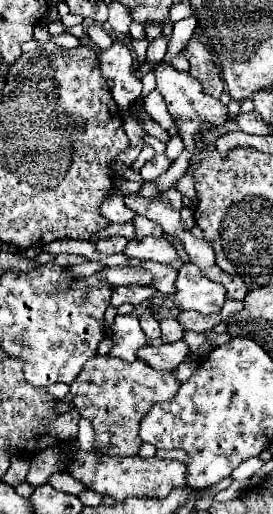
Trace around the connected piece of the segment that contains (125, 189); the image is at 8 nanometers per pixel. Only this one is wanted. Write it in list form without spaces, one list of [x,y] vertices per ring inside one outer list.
[[[120,179],[118,185],[112,189],[112,193],[102,201],[100,205],[100,215],[104,219],[108,219],[110,223],[126,223],[132,221],[136,213],[132,213],[126,205],[124,205],[124,197],[138,191],[140,183],[136,181],[128,181],[128,179]]]

